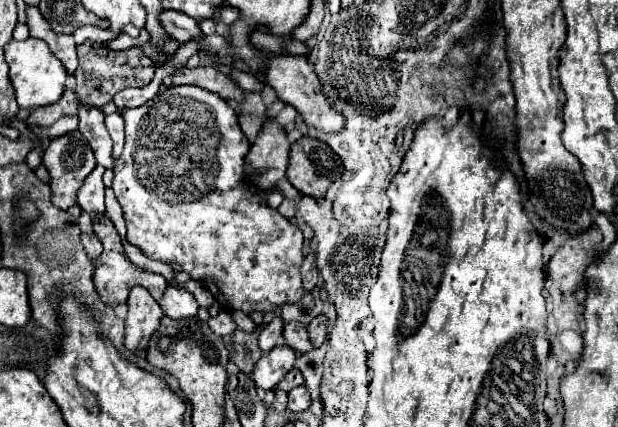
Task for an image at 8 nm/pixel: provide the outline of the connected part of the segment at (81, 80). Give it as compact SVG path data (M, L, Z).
M84 42L78 46L78 70L74 74L76 78L76 98L80 102L88 102L92 106L104 106L108 104L114 94L127 87L144 87L148 85L156 67L152 60L140 50L140 46L132 46L130 50L116 52L106 46L94 44L94 42Z

